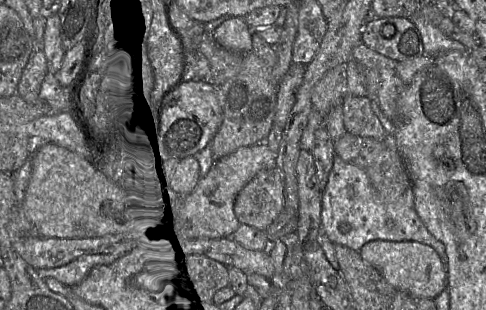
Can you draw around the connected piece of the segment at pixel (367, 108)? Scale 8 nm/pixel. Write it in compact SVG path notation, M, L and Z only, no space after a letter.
M346 94L342 101L343 124L348 133L384 141L387 132L372 109L370 96Z

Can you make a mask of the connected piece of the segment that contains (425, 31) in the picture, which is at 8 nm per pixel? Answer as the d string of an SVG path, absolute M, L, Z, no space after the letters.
M417 13L410 19L416 25L421 34L425 55L436 56L439 53L452 50L468 52L468 49L462 43L447 37L440 29L424 17L417 15Z

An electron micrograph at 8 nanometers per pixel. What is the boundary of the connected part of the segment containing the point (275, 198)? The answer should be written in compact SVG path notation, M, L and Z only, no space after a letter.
M277 167L258 172L234 201L234 214L239 223L261 231L264 231L284 208L284 185Z

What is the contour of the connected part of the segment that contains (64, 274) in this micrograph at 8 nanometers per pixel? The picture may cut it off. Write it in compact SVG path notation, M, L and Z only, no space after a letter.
M116 254L84 255L64 266L41 268L36 271L43 280L47 277L52 277L67 286L74 286L80 283L94 267L110 265L120 257L120 255Z

